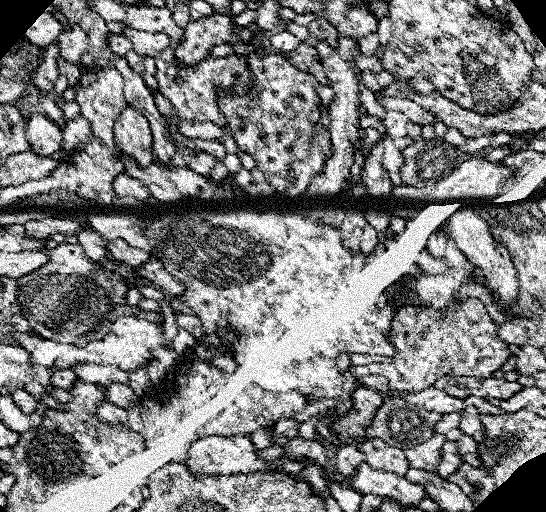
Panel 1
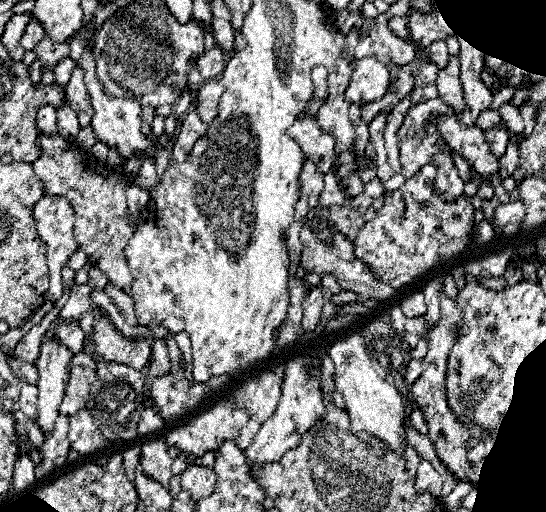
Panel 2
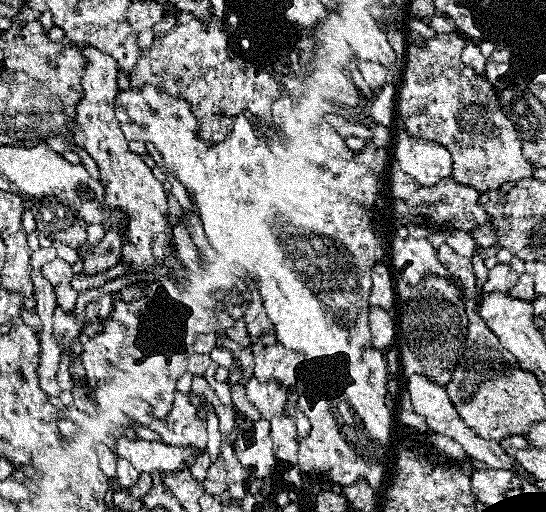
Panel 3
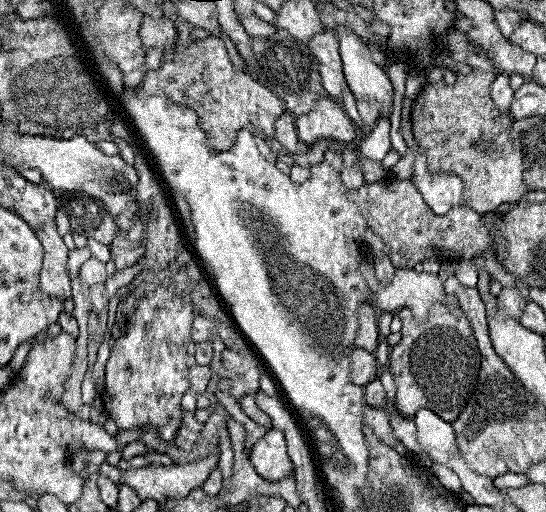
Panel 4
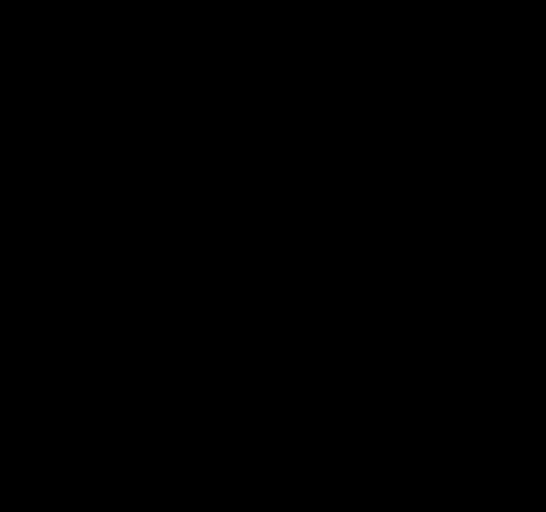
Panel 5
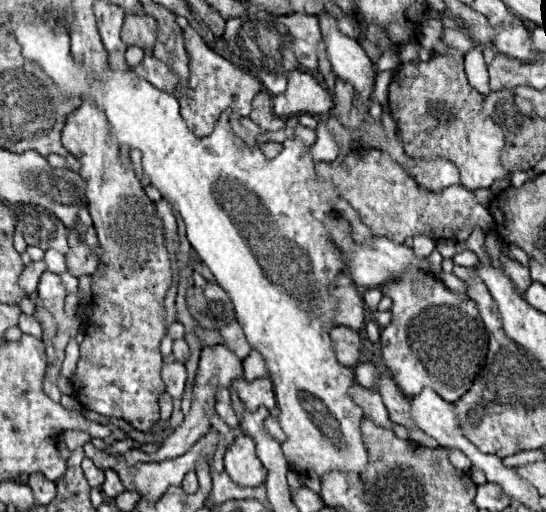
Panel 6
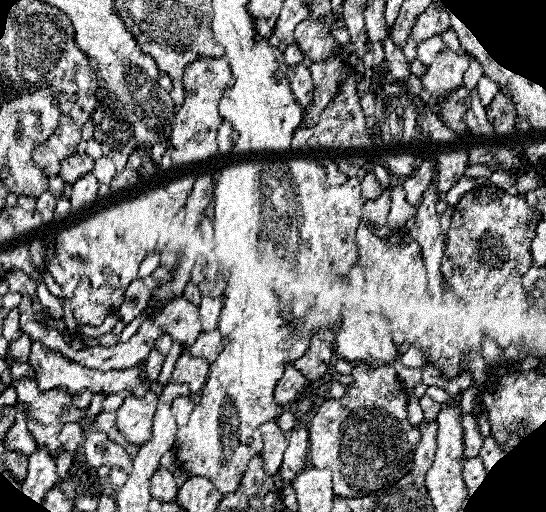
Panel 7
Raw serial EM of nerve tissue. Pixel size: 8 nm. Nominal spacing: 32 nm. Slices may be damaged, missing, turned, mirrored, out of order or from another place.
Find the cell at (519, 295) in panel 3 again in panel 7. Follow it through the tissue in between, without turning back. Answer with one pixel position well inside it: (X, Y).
(474, 474)

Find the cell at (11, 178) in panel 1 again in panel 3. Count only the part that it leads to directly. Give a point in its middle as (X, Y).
(365, 499)

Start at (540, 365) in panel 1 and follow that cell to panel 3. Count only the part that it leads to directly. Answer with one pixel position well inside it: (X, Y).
(143, 15)

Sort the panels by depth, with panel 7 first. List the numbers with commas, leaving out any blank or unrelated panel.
7, 6, 4, 3, 2, 1

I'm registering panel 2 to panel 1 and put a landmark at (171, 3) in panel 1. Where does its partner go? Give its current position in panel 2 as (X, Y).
(494, 107)

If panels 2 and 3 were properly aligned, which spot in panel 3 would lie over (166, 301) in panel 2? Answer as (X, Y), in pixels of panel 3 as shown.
(316, 155)

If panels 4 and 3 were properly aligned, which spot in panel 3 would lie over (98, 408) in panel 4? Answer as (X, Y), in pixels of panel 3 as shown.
(82, 396)

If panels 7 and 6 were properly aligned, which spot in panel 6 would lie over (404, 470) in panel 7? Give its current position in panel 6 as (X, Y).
(486, 339)

